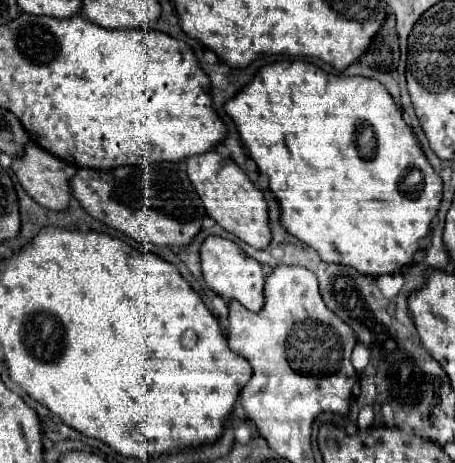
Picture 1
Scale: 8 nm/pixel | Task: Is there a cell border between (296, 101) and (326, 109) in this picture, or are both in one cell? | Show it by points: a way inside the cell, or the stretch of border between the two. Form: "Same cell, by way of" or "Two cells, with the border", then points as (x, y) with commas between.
Same cell, by way of (309, 109)

